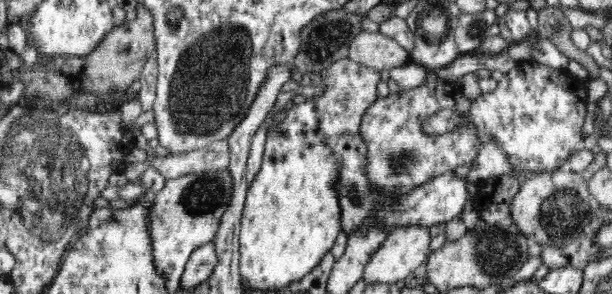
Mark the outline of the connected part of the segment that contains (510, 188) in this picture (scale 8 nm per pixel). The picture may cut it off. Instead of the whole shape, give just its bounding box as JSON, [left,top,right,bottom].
[422,60,588,229]

